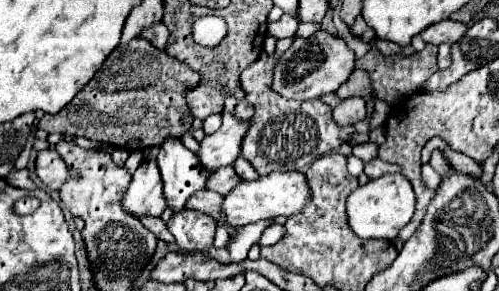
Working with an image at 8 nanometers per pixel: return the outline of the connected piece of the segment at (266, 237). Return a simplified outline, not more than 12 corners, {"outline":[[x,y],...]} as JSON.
{"outline":[[272,223],[264,229],[260,245],[278,243],[284,227]]}

